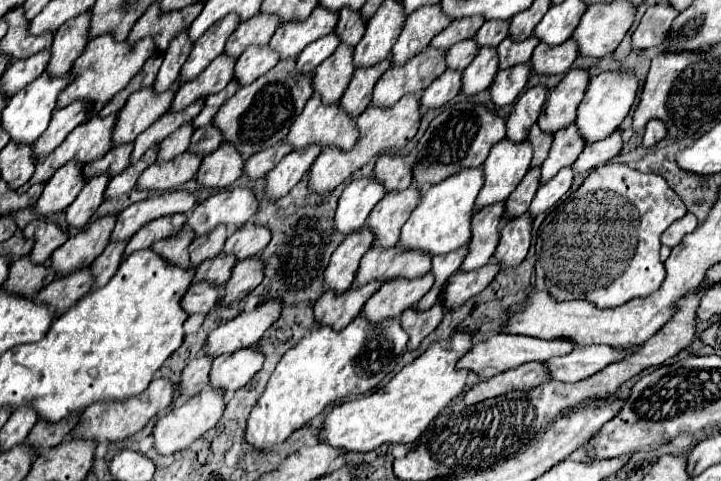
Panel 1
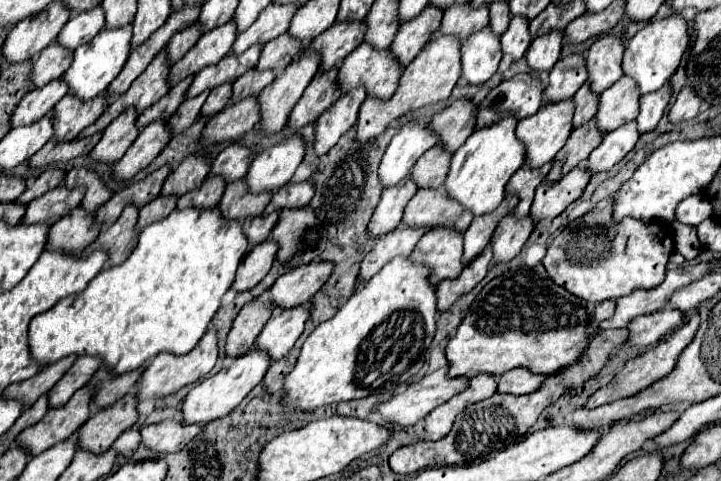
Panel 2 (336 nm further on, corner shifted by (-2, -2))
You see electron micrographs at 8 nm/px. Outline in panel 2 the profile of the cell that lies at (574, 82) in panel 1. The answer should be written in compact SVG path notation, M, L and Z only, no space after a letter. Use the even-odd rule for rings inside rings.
M613 33L601 35L587 51L587 69L591 89L603 93L609 85L623 77L621 57L625 53L625 41Z

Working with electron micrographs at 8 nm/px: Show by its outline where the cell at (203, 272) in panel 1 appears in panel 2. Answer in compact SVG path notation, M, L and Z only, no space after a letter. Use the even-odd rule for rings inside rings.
M269 213L269 215L257 215L257 217L247 217L243 221L243 231L249 239L251 245L257 245L265 241L271 235L271 229L275 227L279 219L279 213Z

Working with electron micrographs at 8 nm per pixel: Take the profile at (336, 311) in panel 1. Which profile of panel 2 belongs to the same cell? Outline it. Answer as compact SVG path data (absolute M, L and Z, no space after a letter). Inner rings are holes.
M397 227L393 233L387 233L385 237L379 237L375 247L365 255L365 259L361 263L359 279L369 281L385 263L389 263L397 255L409 257L423 233L427 233L427 231L425 229Z

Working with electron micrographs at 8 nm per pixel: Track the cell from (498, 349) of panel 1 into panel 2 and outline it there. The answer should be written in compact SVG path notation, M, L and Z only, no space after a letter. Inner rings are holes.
M447 365L425 375L421 381L409 385L403 393L395 395L393 399L389 399L387 403L377 405L375 409L379 411L381 419L385 425L401 425L401 427L409 427L419 423L423 417L427 417L435 407L443 405L447 399L451 399L455 393L461 393L461 389L467 387L467 377L457 377L457 379L449 379L447 377Z

